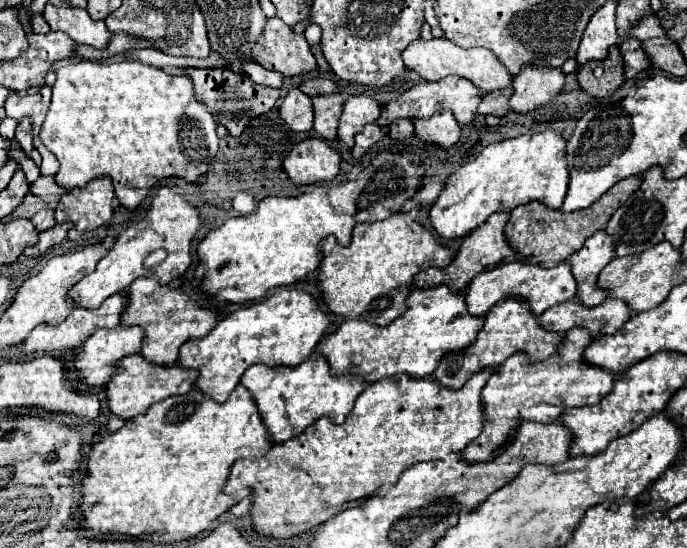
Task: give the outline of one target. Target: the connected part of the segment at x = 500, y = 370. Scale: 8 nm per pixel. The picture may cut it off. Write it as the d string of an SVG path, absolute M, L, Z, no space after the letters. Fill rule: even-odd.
M572 328L564 334L554 358L550 356L542 362L532 364L524 354L514 354L504 364L500 364L482 388L482 432L474 442L470 442L470 446L462 450L462 458L466 462L488 462L498 456L498 452L510 442L512 434L518 428L518 422L532 420L550 424L560 418L566 406L576 408L598 404L600 398L612 390L614 382L610 372L582 362L582 354L590 340L592 338L584 328Z

